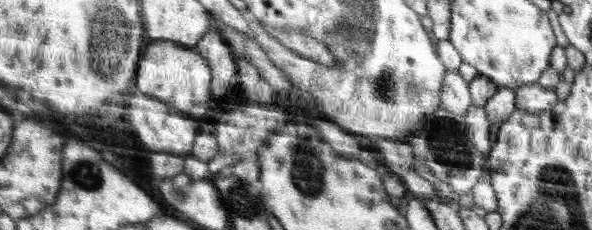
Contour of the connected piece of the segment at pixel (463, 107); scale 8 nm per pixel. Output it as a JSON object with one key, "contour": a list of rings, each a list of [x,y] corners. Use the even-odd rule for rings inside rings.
{"contour":[[[450,71],[444,78],[440,106],[448,112],[464,117],[471,107],[470,93],[469,82],[466,82],[458,71]]]}

